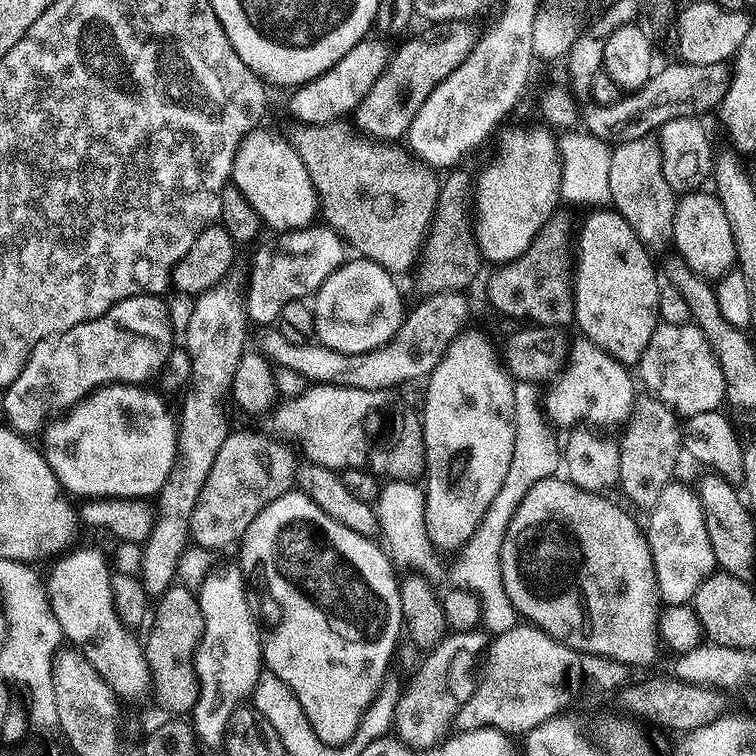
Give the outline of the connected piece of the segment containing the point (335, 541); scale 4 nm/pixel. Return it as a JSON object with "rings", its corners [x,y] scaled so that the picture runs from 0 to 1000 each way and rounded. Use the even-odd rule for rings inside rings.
{"rings":[[[396,648],[353,667],[331,690],[316,725],[315,750],[324,769],[340,772],[365,803],[365,821],[347,841],[348,882],[384,907],[422,976],[437,984],[455,984],[470,971],[480,942],[515,888],[513,876],[529,841],[532,847],[534,813],[525,753],[496,713],[458,701],[452,690],[442,690]]]}

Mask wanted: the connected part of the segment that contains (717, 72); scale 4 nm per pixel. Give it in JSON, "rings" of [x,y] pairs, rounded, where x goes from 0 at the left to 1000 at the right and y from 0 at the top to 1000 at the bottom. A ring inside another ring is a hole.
{"rings":[[[962,81],[935,87],[893,83],[876,91],[872,89],[848,116],[821,126],[820,132],[807,140],[796,140],[782,132],[774,134],[774,139],[771,136],[766,142],[769,168],[803,190],[816,190],[858,180],[894,155],[926,153],[929,148],[948,144],[968,106],[967,86]]]}

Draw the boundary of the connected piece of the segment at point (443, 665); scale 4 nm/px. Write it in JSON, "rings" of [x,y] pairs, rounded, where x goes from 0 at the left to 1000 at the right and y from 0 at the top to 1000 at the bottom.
{"rings":[[[631,833],[628,836],[598,836],[589,841],[585,851],[578,857],[570,858],[565,864],[566,868],[556,878],[556,885],[545,894],[545,901],[541,905],[533,906],[522,937],[521,951],[521,974],[522,978],[530,979],[540,989],[575,989],[594,972],[595,964],[603,950],[606,940],[606,925],[601,917],[593,911],[593,888],[597,886],[602,878],[608,878],[612,873],[619,873],[623,868],[634,869],[636,864],[644,858],[648,851],[647,843],[639,835]]]}

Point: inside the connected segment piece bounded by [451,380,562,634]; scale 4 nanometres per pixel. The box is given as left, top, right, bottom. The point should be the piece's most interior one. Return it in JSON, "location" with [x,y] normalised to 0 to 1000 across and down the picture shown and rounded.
{"location":[631,753]}

